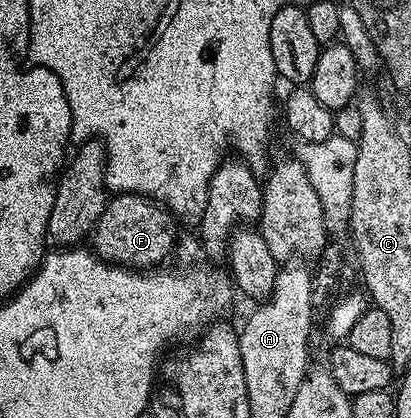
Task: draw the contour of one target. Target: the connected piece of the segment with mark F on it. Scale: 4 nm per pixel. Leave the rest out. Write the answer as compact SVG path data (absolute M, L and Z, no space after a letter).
M115 194L100 213L100 221L92 236L92 250L106 263L131 269L154 269L174 251L178 227L173 215L145 195Z

